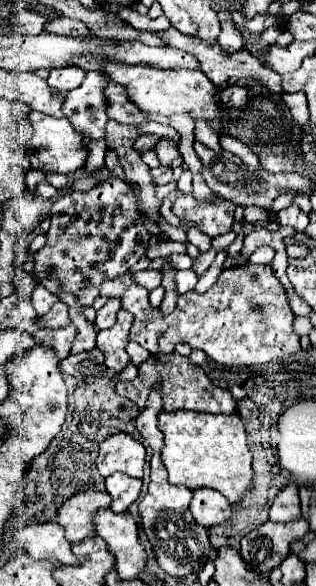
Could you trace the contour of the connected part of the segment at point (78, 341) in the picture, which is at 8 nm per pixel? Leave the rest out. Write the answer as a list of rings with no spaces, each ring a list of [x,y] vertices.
[[[69,307],[69,317],[75,323],[75,327],[79,329],[79,335],[75,337],[75,343],[71,347],[71,355],[77,355],[81,351],[93,349],[95,347],[95,333],[97,333],[97,329],[87,323],[87,319],[83,317],[83,313],[77,307]]]

